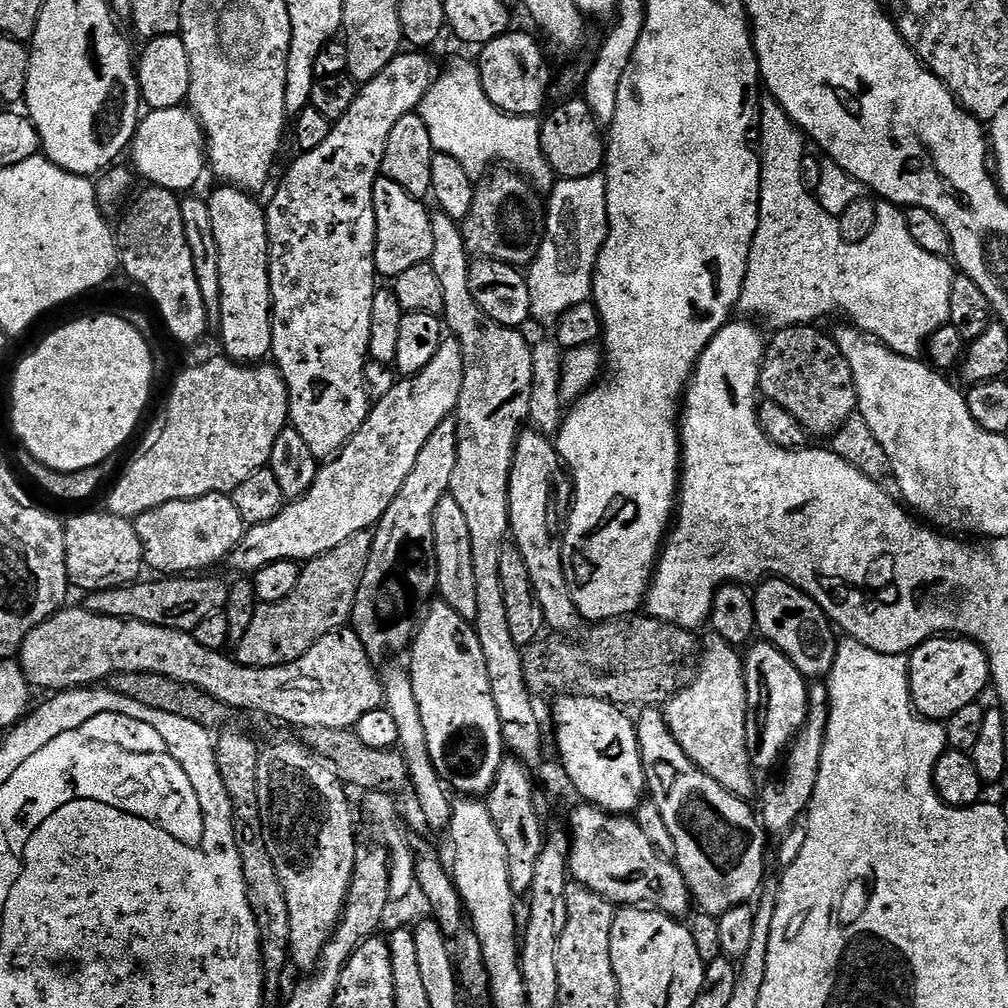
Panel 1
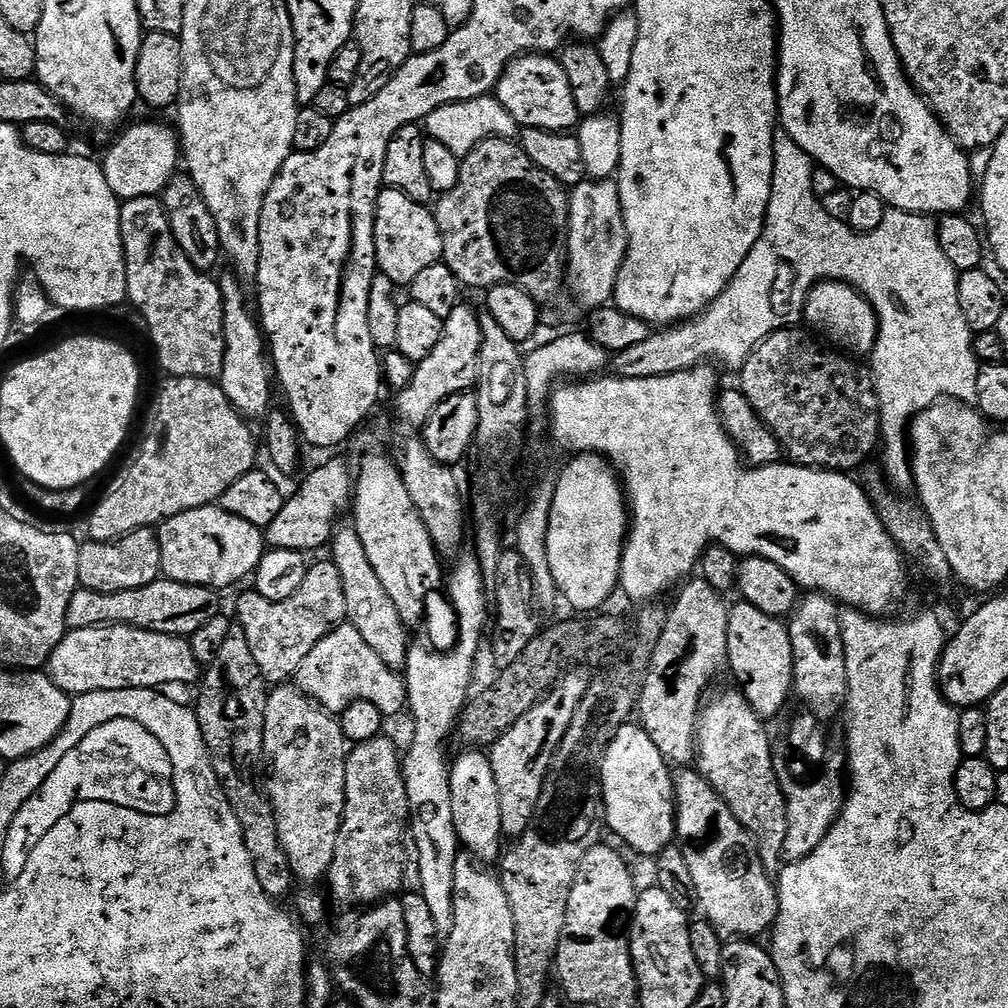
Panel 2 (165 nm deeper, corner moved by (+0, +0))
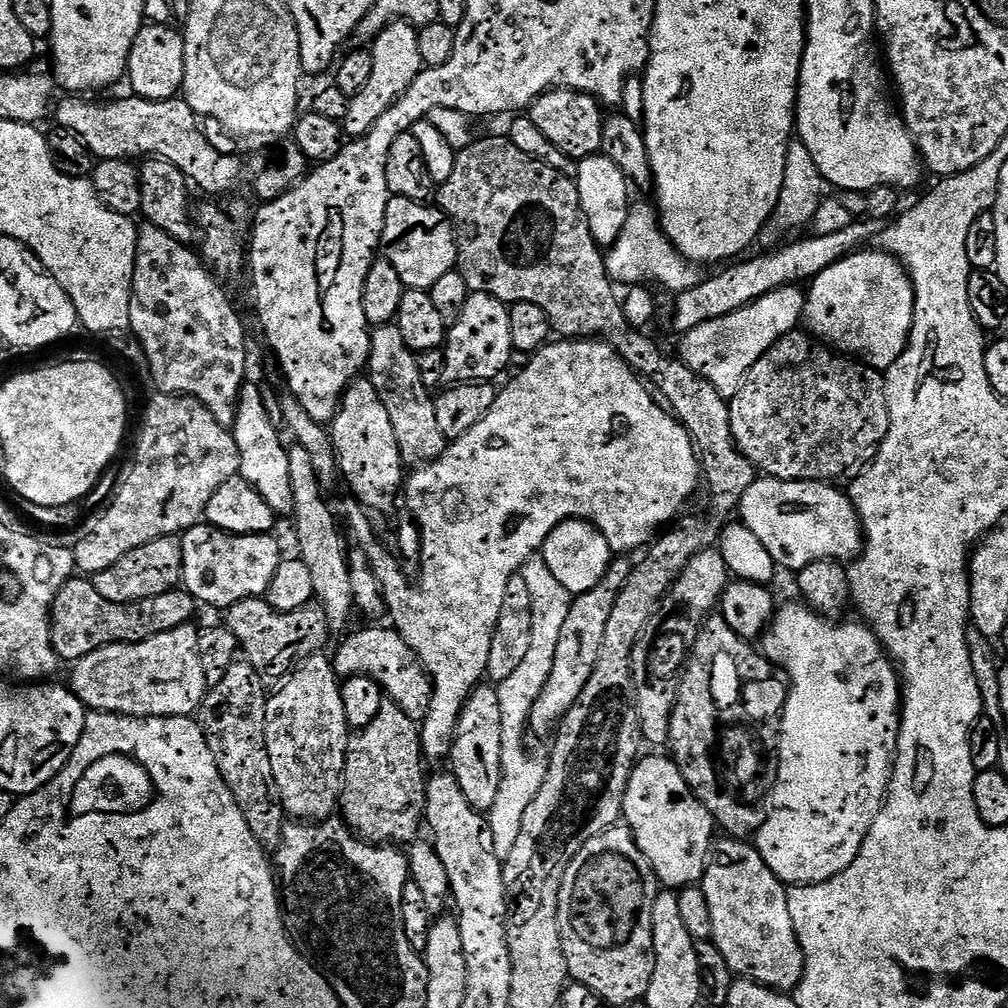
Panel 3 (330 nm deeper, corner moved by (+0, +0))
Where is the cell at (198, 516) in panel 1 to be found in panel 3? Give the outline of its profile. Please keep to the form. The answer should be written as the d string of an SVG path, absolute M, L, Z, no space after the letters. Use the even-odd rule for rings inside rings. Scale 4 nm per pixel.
M207 522L195 524L183 533L180 540L182 550L183 587L201 605L209 604L212 608L227 610L231 604L243 600L254 600L263 597L270 586L270 578L274 578L274 570L278 570L282 553L280 544L275 540L275 535L261 534L259 536L236 536L233 532L223 532L220 528L213 528Z

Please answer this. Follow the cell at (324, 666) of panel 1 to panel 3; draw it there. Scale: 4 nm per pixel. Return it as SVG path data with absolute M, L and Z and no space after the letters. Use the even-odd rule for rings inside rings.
M390 626L364 628L352 633L333 655L333 668L339 677L369 676L378 682L391 703L396 704L411 720L420 722L428 712L432 696L431 677L400 632Z

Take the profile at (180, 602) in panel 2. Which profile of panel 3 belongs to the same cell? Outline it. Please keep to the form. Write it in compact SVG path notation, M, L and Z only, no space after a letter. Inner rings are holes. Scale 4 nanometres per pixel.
M73 578L60 587L56 600L52 603L52 645L59 654L61 661L75 662L87 652L93 652L95 648L101 648L107 644L117 642L131 642L133 640L145 640L154 634L160 634L166 630L174 630L182 624L189 623L193 619L198 602L186 590L173 590L166 594L158 594L154 598L139 600L137 604L115 604L106 602L98 590L94 590L91 579Z

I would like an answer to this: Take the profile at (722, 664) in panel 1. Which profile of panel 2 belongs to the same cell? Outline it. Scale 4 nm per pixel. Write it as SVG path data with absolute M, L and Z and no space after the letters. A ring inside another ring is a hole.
M703 578L689 579L679 592L676 605L668 608L666 626L654 646L651 660L646 665L648 673L644 676L644 689L641 687L638 692L638 723L646 730L646 734L650 734L654 746L658 746L665 760L676 766L688 766L697 759L697 724L702 709L700 699L703 698L704 691L711 686L712 679L720 671L725 671L728 663L726 626L729 605L724 604L725 597L721 592Z

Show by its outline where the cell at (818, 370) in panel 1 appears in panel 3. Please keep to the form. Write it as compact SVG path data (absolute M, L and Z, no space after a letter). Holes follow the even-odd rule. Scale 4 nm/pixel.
M790 330L778 342L754 362L754 366L744 375L744 381L740 383L740 389L736 396L731 397L728 414L730 416L730 430L736 445L740 447L740 453L756 467L765 477L773 480L819 480L821 482L840 482L836 480L851 481L860 475L871 464L872 459L878 454L880 443L886 438L888 429L888 399L884 389L885 373L879 368L871 368L868 364L862 364L859 360L843 355L827 344L813 338L807 331Z

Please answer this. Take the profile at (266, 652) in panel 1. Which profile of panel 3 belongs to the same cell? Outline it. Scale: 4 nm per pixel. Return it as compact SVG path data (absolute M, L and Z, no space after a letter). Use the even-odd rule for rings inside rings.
M257 598L231 604L226 610L226 626L236 636L236 643L243 659L256 667L262 678L287 677L288 673L308 656L317 655L328 640L330 629L324 609L313 602L293 612L279 612L268 604L267 599Z

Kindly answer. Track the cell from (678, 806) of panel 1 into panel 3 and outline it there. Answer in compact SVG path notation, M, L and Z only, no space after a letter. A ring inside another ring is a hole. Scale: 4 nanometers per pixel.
M736 838L726 839L730 840L724 840L721 844L719 841L715 845L702 881L713 924L710 940L721 951L733 973L751 974L759 983L777 990L799 989L800 979L804 976L804 951L796 941L796 931L790 918L788 888L768 869L759 850L751 843L743 844L740 840L732 840Z

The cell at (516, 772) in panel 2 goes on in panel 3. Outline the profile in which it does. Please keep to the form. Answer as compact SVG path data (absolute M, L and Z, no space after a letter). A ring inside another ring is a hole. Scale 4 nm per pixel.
M628 558L613 559L612 564L602 574L596 586L575 597L567 605L562 634L558 634L558 650L554 654L554 666L550 666L550 678L546 678L546 686L542 686L542 694L532 703L528 715L528 728L544 736L553 731L563 720L570 706L578 702L578 694L590 682L590 674L598 660L598 650L602 648L602 634L606 634L606 622L610 618L610 610L614 610L614 602L618 594L622 594L622 586L626 586L626 578L630 578L633 561Z

